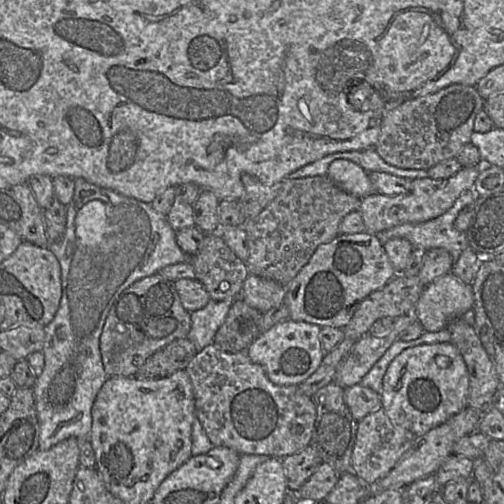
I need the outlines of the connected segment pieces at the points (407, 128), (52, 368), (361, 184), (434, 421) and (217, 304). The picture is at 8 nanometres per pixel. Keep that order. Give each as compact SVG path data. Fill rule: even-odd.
M452 84L435 93L404 101L394 108L385 110L384 104L381 132L374 149L392 166L428 170L455 158L471 142L474 120L484 102L475 86Z
M76 178L74 179L74 183L75 187L73 198L67 205L67 222L64 235L59 242L50 243L47 247L56 256L61 266L62 297L54 319L44 328L45 340L42 352L44 354L45 365L41 375L36 378L35 384L32 387L40 427L39 450L49 450L58 442L69 437L89 439L89 434L92 428L92 405L98 391L109 377L103 367L99 344L103 326L110 309L122 292L134 282L144 277L154 275L159 270L168 265L186 262L189 258L189 255L178 246L176 242L176 231L172 229L167 221L166 216L156 212L150 203L145 203L135 198L126 197L111 189L92 184L84 178Z
M339 159L332 162L327 176L347 193L364 198L377 193L368 177L368 173L354 162Z
M451 342L407 348L389 364L383 377L382 407L393 424L415 436L426 434L468 406L469 372Z
M210 299L205 307L191 313L191 329L187 338L194 344L197 352L214 343L215 334L225 321L234 300Z

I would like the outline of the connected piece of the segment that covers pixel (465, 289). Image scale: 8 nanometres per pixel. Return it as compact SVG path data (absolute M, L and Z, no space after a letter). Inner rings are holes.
M450 272L425 286L412 315L425 331L438 332L473 306L472 285Z

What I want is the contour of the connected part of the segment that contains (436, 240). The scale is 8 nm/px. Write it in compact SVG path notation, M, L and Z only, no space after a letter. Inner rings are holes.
M474 189L465 191L448 211L435 219L423 223L405 223L375 235L382 244L392 238L402 238L408 240L413 248L426 252L434 248L445 249L452 256L454 264L469 247L466 232L457 230L454 221L459 212L473 204L477 197Z

